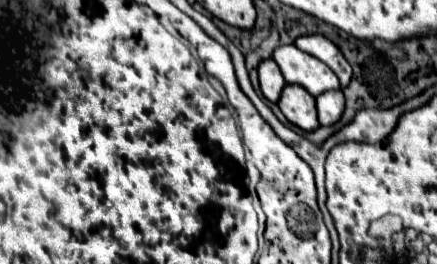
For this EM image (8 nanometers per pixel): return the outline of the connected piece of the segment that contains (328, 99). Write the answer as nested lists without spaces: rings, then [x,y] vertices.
[[[340,89],[326,91],[324,95],[320,95],[320,99],[316,99],[316,103],[320,125],[334,125],[336,121],[340,121],[344,113],[344,93]]]

